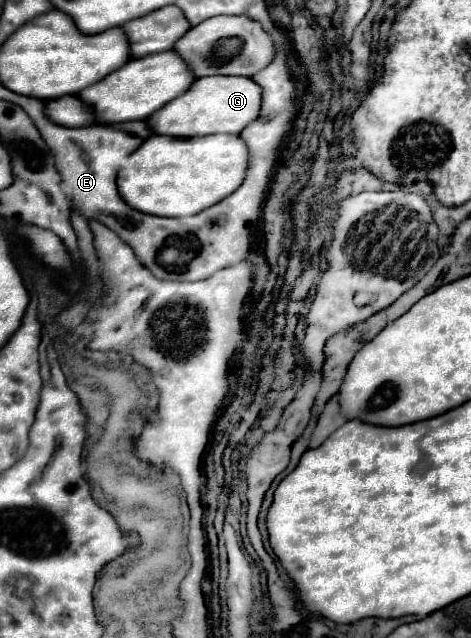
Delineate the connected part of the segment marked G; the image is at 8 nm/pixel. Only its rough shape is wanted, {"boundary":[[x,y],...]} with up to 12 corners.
{"boundary":[[198,78],[148,118],[154,134],[238,134],[262,106],[252,78]]}

